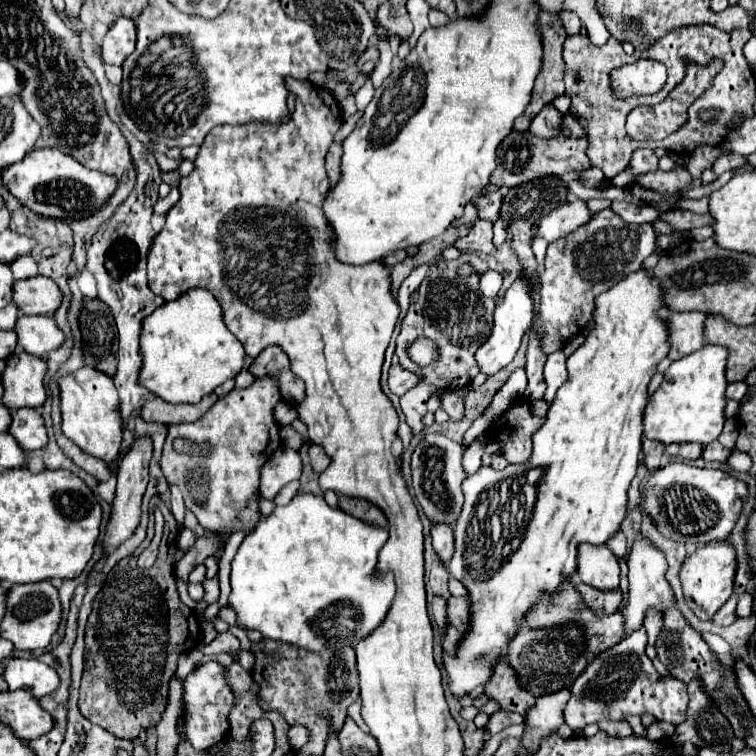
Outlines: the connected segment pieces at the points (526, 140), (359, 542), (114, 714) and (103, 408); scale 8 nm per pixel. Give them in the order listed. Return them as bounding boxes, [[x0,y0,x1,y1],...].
[[490,112,592,188],[228,494,396,652],[80,516,200,740],[60,366,124,466]]

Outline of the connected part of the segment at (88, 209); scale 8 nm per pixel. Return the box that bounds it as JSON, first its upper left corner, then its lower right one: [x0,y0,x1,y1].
[2,148,118,222]

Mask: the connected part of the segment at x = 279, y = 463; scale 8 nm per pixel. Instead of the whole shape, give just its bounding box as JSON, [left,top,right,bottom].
[262,448,302,500]

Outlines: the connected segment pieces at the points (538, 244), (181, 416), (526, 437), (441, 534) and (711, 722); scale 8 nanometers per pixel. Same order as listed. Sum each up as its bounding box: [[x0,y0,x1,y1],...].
[[532,224,548,264],[142,392,218,424],[488,400,544,464],[432,526,454,566],[672,678,734,752]]

